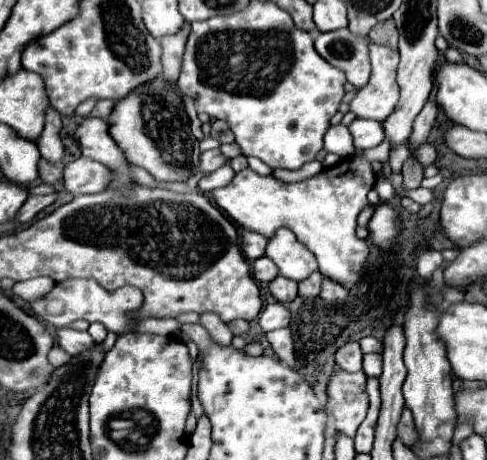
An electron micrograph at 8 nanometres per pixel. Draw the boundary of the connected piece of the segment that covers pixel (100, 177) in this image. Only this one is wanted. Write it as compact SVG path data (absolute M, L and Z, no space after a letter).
M80 157L64 167L64 189L72 195L82 193L100 193L108 187L112 179L110 169L106 169L102 163L90 161L86 157Z

